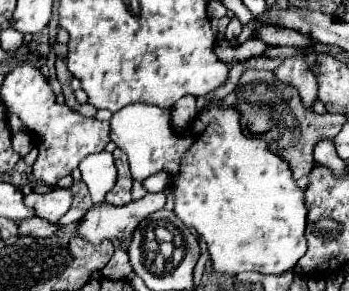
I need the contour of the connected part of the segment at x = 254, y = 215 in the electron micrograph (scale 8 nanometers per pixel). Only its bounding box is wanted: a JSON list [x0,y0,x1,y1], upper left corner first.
[111,99,305,275]

